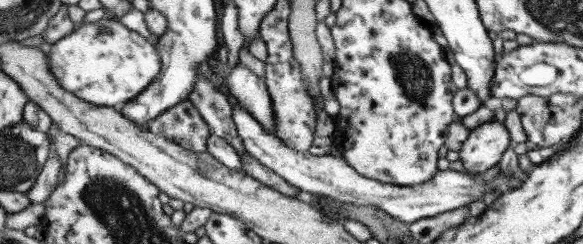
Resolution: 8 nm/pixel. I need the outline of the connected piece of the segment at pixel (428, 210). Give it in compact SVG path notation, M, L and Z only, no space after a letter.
M238 105L234 109L234 121L247 151L258 161L261 161L262 165L269 167L274 173L286 179L288 183L318 197L327 196L340 202L381 209L401 222L404 221L407 225L422 219L422 217L434 217L438 213L444 213L444 211L450 211L462 207L462 205L468 205L473 201L478 201L491 189L495 189L497 193L502 194L518 187L519 182L525 178L526 171L520 169L515 176L507 176L504 172L499 171L492 181L484 184L480 175L447 169L437 170L435 176L431 177L425 184L410 185L408 187L390 185L376 181L373 178L364 177L344 157L334 157L327 153L324 156L316 156L309 152L292 149L278 136L269 134L265 126L244 107L241 109Z

